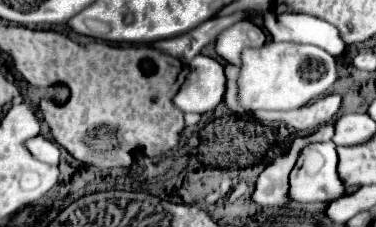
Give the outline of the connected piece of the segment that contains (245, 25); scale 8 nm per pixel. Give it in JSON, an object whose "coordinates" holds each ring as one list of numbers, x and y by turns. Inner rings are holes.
{"coordinates":[[240,21,228,29,224,29,216,39,216,53,220,59,240,67,242,65,242,49,246,47,262,47,266,43,266,33,262,27,252,21]]}

